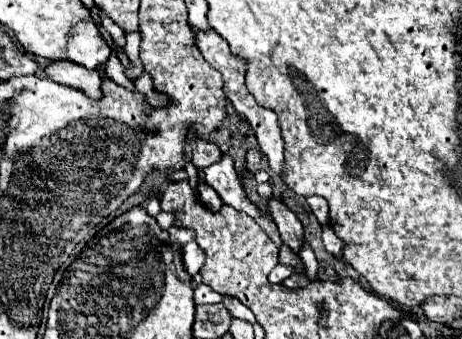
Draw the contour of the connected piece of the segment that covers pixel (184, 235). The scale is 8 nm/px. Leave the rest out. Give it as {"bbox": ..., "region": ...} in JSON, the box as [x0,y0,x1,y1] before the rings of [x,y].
{"bbox":[168,226,195,245],"region":[[[171,226],[168,229],[169,241],[171,243],[178,243],[185,245],[194,240],[195,233],[191,229],[185,229],[180,227]]]}

